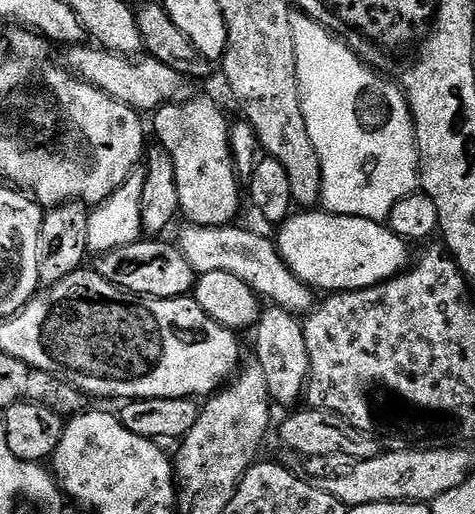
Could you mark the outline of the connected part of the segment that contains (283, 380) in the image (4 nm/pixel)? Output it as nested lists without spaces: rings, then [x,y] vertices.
[[[267,307],[262,310],[259,324],[254,330],[255,353],[261,371],[265,371],[265,383],[271,392],[272,402],[291,405],[298,397],[304,396],[311,376],[309,351],[305,347],[303,321],[296,314]]]

